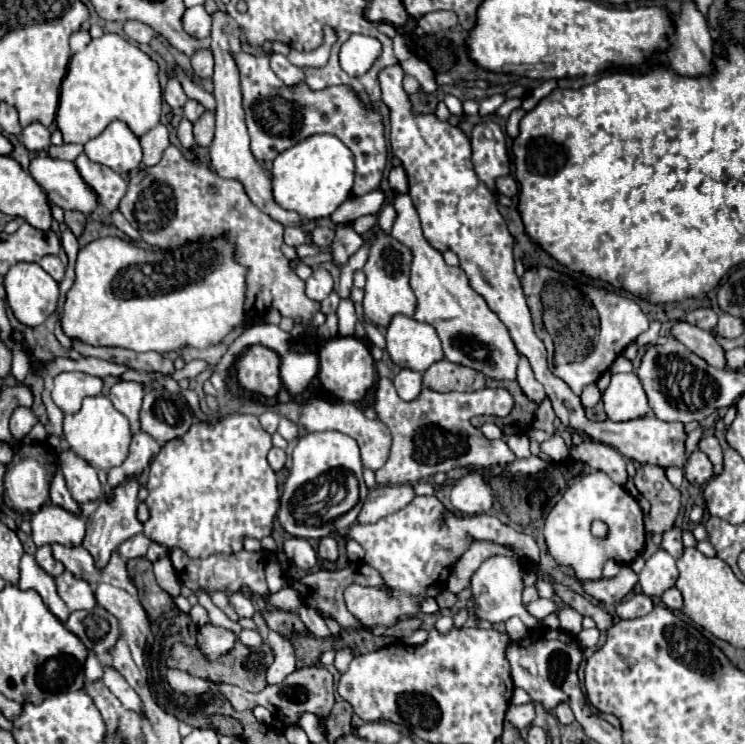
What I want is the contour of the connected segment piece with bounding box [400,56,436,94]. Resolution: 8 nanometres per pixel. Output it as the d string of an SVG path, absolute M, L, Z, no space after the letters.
M412 56L412 58L404 60L404 62L400 62L400 66L402 66L402 70L404 70L406 74L414 76L414 78L420 82L420 86L422 86L422 90L424 90L426 94L432 94L432 92L436 90L434 72L430 70L430 66L428 66L424 60Z

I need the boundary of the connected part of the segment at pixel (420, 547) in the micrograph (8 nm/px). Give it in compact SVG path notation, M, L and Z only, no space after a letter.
M416 496L412 504L398 510L396 514L384 516L374 524L354 524L350 528L350 538L356 540L364 550L364 560L372 564L384 578L386 586L392 588L392 594L384 594L378 588L364 586L348 586L344 592L348 610L366 626L392 626L400 616L416 614L420 610L420 602L426 598L438 596L446 590L446 580L450 576L452 564L468 550L470 540L490 540L496 544L512 544L520 548L526 558L536 565L540 561L540 550L532 536L520 534L510 526L502 524L498 518L480 514L480 516L464 516L456 518L446 512L436 496Z

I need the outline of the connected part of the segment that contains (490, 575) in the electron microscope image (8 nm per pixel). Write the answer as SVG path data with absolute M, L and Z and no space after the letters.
M490 556L486 558L480 568L472 574L470 580L470 590L472 590L472 600L476 604L476 612L480 618L496 624L496 622L506 622L512 616L522 618L524 626L528 630L534 630L540 626L540 622L526 612L522 606L522 576L520 576L520 566L510 558L510 556Z

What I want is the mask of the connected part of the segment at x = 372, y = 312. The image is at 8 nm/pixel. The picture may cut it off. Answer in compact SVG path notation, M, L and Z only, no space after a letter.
M376 232L374 244L370 248L370 256L366 266L362 268L366 274L366 286L364 286L364 316L376 324L376 326L388 326L390 320L396 314L414 316L416 312L416 296L410 288L410 262L412 262L412 250L406 248L402 242L392 238L390 234Z

